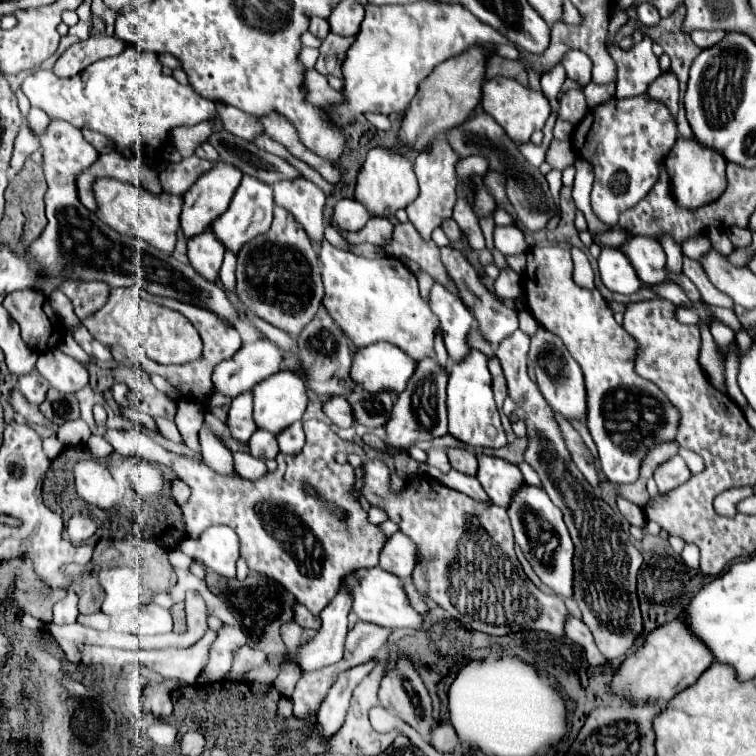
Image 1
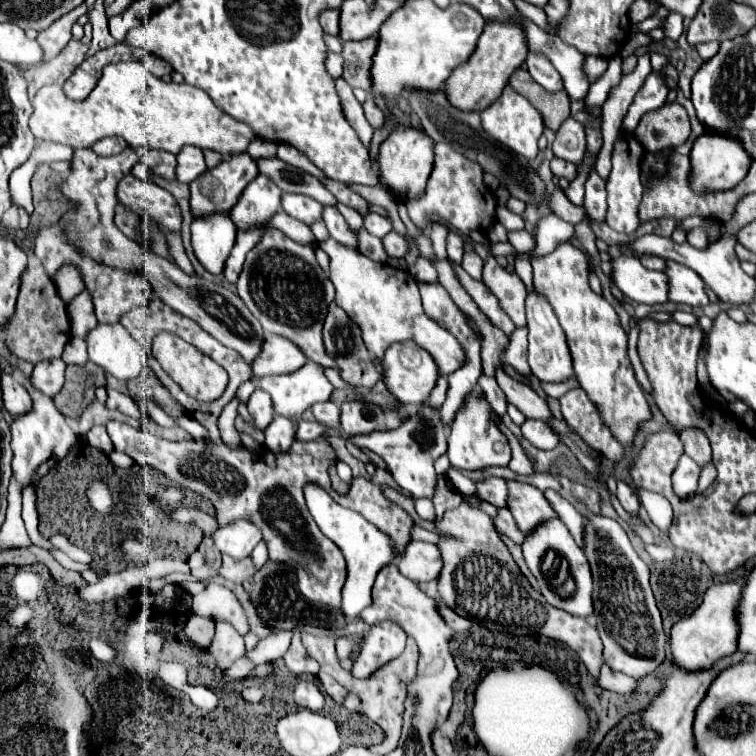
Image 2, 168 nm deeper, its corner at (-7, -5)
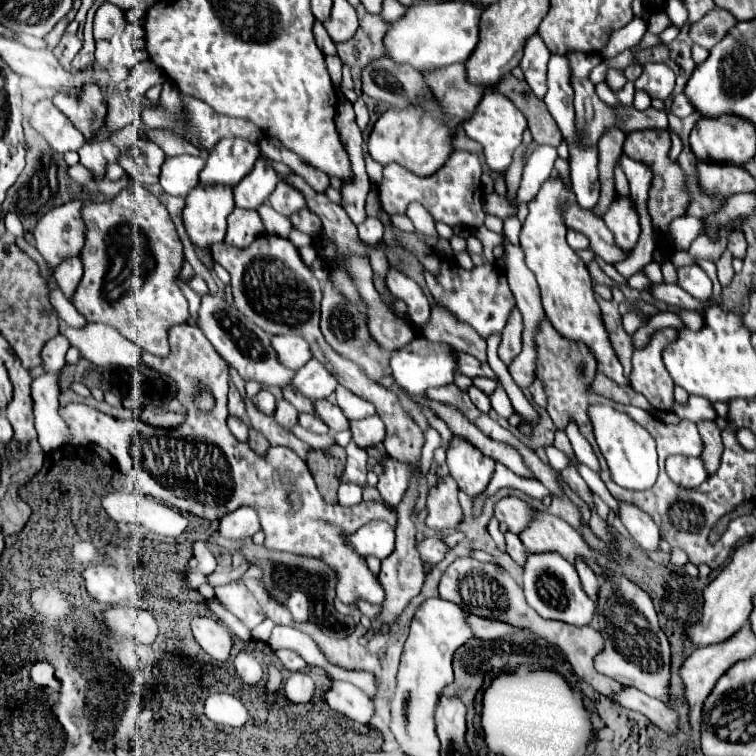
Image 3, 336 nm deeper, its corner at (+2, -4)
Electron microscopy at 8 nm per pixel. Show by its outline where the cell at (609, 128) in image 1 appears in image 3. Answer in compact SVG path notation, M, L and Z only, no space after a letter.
M619 196L607 214L603 216L609 230L615 234L615 242L625 250L631 250L639 238L639 216L635 212L635 204L629 196Z

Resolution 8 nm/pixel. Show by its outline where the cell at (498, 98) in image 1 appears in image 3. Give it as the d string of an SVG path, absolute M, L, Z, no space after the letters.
M495 88L485 90L473 116L465 122L467 136L471 140L477 140L483 146L485 162L489 164L491 170L497 170L497 172L505 172L509 168L509 164L513 160L513 152L521 144L523 132L527 130L527 118L523 116L521 110L515 110L515 106L511 106L511 104L513 102L509 98L505 98L503 94L499 94Z

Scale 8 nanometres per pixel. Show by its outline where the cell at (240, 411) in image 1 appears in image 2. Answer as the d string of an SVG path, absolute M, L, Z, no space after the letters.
M256 389L252 393L252 397L248 399L248 411L252 413L254 417L254 423L258 429L266 429L272 419L274 419L274 411L272 411L272 399L266 391L262 389Z

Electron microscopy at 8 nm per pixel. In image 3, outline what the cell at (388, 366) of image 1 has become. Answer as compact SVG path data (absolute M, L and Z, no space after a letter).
M415 338L413 342L409 342L407 346L393 350L391 352L391 360L389 360L395 384L411 394L411 396L425 396L425 392L429 388L439 388L445 384L453 382L453 374L455 374L455 358L453 358L453 350L447 344L437 344L437 342L429 342L427 338Z

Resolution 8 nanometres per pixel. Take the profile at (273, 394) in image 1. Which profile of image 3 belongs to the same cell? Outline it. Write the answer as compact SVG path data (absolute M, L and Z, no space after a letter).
M309 360L303 368L295 372L295 378L289 382L289 386L311 400L323 400L335 392L337 380L327 372L321 362Z

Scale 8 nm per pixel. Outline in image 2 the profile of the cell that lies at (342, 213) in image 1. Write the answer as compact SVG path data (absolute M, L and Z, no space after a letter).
M368 213L364 219L364 227L368 229L370 235L382 239L384 235L388 235L392 231L392 223L388 221L388 217L378 215L378 213Z

